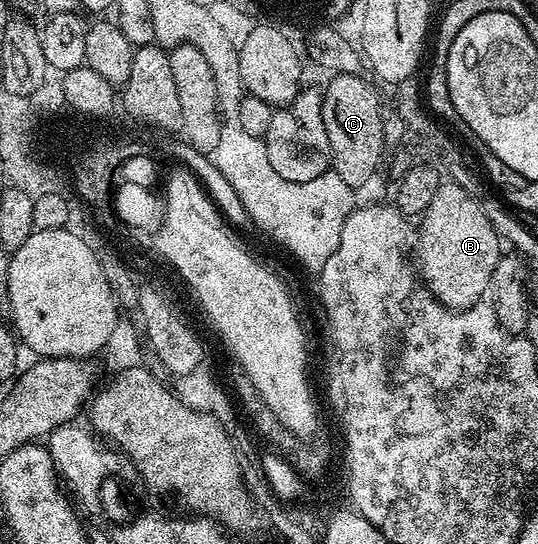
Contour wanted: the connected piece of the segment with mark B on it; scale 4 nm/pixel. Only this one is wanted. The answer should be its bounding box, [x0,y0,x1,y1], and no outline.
[421,181,501,311]

